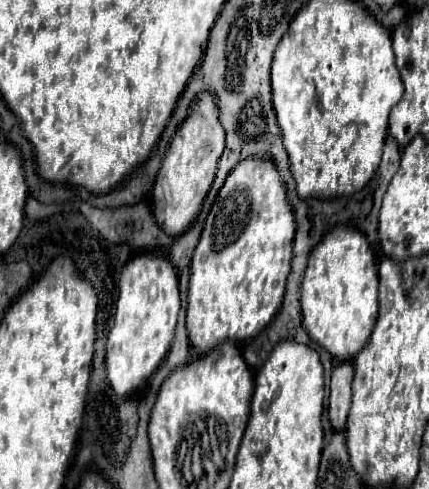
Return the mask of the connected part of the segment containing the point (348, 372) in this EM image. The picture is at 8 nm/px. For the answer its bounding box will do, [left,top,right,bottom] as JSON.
[328,363,354,431]

